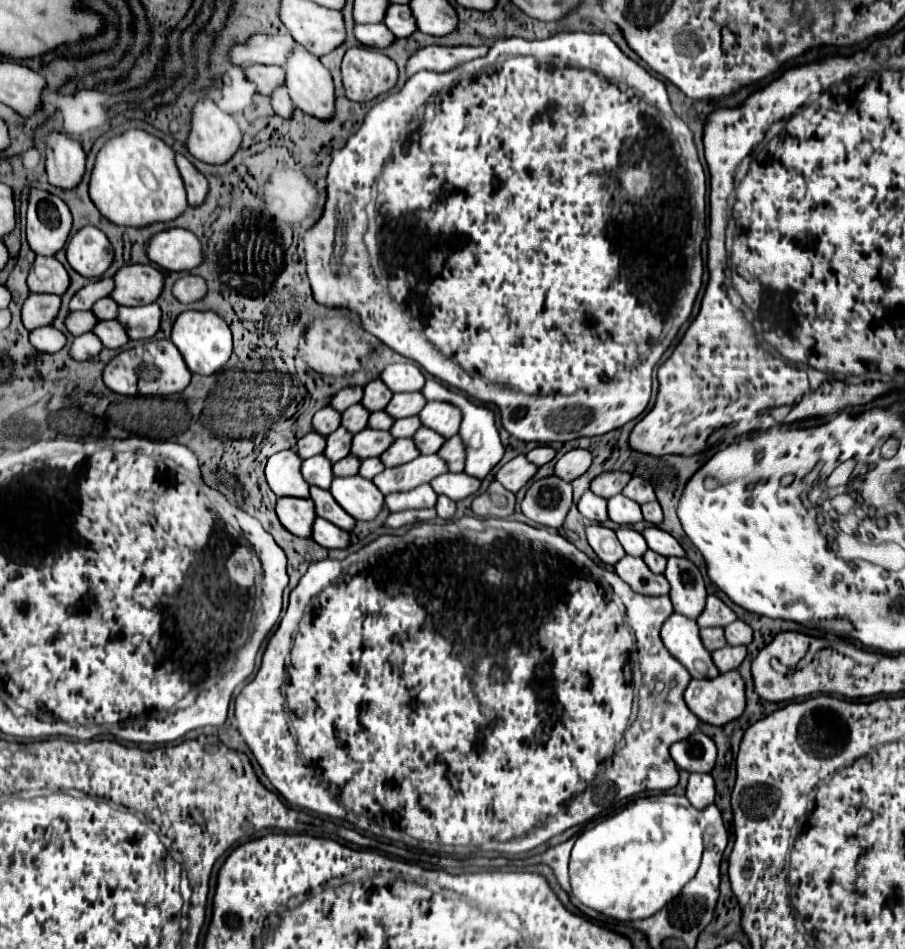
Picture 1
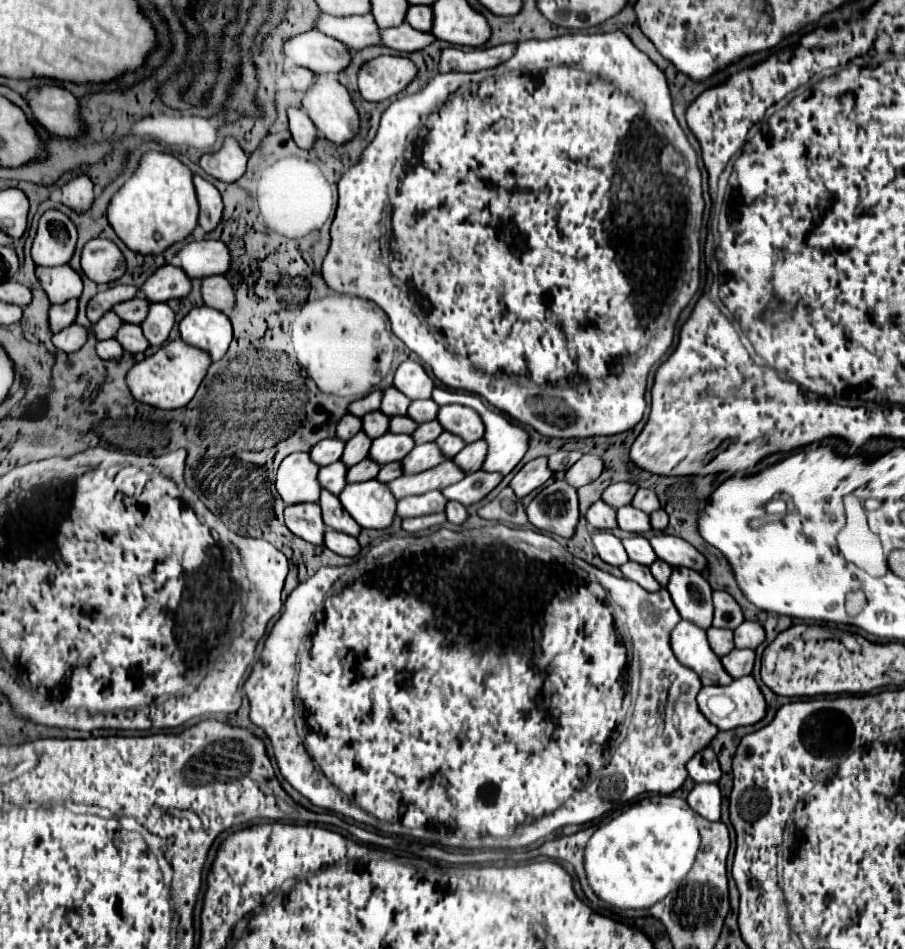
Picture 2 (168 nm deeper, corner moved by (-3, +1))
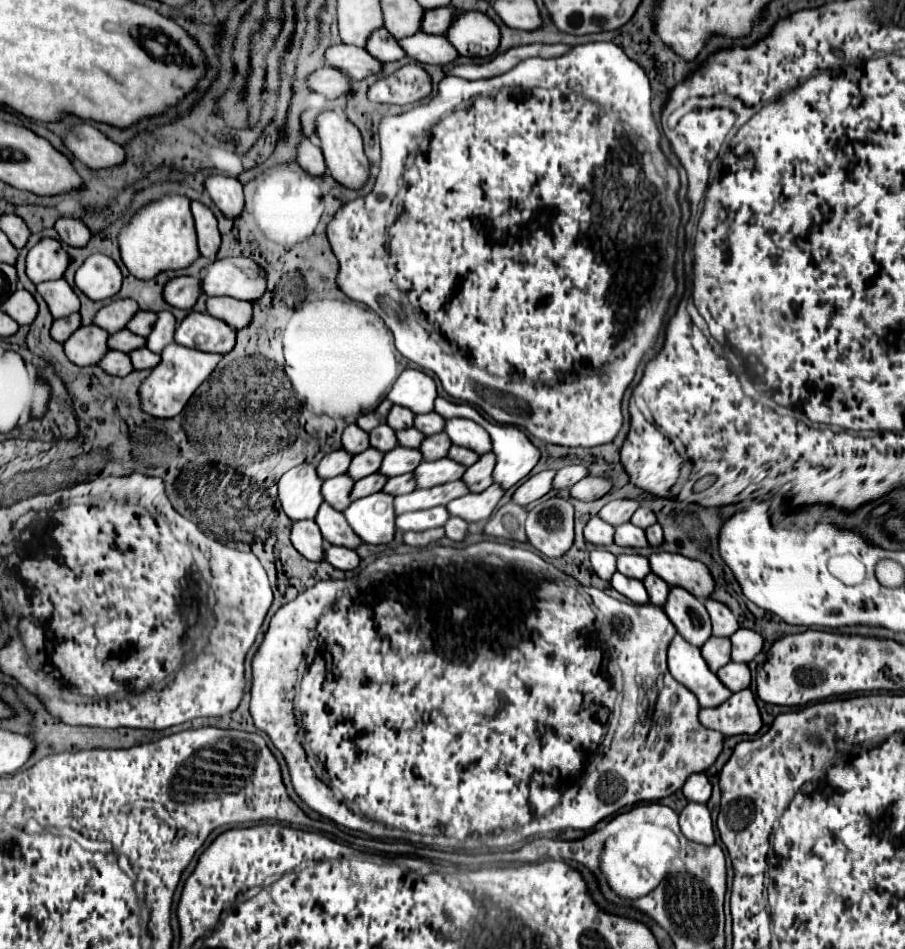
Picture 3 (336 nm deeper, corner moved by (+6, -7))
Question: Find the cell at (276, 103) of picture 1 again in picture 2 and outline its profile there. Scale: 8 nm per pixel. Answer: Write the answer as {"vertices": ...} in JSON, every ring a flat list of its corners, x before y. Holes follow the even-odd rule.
{"vertices":[[288,107,288,121,290,121,290,133,298,143,298,147,310,149,318,137,318,129,310,121,310,117,302,109]]}

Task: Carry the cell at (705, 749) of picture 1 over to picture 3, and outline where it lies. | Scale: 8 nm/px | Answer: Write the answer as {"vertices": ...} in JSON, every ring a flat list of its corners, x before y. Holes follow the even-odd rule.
{"vertices":[[693,773,683,785,683,795,687,797,687,801,707,803,711,797,711,783,709,783,707,775,705,773]]}

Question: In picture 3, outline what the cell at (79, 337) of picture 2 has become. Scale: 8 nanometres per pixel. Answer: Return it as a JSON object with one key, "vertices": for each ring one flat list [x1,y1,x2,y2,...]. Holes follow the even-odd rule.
{"vertices":[[89,325,89,327,79,327,65,343,65,353,67,357,79,365,79,367,89,367,89,365,97,365,101,361,101,357,109,351,107,341,109,341,109,333,97,325]]}

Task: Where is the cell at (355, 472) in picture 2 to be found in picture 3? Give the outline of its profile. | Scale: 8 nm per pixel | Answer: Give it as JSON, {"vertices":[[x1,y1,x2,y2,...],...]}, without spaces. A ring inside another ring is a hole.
{"vertices":[[373,473,373,475,369,475,369,477,363,477,363,479,355,481,355,487,353,487,353,491,351,491,351,499,357,501,357,499,361,499,361,497,367,497,367,495,373,495,373,493,383,491,385,481,387,481,387,477,381,475,381,473]]}

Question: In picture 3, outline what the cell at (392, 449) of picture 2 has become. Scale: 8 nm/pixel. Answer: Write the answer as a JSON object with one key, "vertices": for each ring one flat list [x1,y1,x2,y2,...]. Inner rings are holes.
{"vertices":[[399,445,393,451,385,453,379,473,387,475,387,477,397,477,403,473,411,473,421,461,423,461,423,457,421,457,419,449,409,449,409,447]]}

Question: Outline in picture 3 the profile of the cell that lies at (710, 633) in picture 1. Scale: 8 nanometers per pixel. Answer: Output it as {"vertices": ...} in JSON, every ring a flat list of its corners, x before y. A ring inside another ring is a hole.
{"vertices":[[709,637,707,643,701,647,701,653,709,669,717,673,723,665,731,661,731,641,725,637]]}

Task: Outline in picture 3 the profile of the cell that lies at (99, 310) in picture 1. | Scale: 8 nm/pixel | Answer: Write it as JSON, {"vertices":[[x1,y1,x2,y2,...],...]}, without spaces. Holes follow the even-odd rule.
{"vertices":[[139,311,127,325,127,329,131,333,137,333,141,337,147,337,153,331,153,323,157,321,157,313,151,311]]}

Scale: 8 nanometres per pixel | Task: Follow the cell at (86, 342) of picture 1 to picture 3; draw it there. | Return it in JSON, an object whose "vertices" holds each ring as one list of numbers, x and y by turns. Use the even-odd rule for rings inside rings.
{"vertices":[[111,351,111,353,107,353,107,355,101,359,99,367,101,367,105,373,117,375,117,377,125,377,125,375,129,375,129,373,133,371,131,357,125,355,125,353,121,353,121,351]]}

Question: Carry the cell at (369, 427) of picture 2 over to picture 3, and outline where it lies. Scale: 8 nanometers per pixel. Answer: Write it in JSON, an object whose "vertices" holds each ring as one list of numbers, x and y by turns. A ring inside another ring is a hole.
{"vertices":[[379,425,369,435,371,435,371,447,379,449,381,453,387,453,389,449,395,449,399,445,395,431,389,429,389,425]]}

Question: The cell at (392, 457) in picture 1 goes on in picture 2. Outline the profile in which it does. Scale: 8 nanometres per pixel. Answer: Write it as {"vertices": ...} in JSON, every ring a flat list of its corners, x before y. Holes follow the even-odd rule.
{"vertices":[[424,443,424,445,416,445,400,463,404,473,420,473,424,469,436,467,444,459,446,457,440,453,436,443]]}

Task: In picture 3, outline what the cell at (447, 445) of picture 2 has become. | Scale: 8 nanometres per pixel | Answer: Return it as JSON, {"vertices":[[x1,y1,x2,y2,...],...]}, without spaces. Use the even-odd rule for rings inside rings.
{"vertices":[[453,445,451,449,449,449,449,457,453,459,453,461,457,461,457,463,461,463,461,465,473,465,473,461,477,461,477,457,479,455,475,455,473,451,469,451,469,449,465,449,465,447,457,447,457,445]]}

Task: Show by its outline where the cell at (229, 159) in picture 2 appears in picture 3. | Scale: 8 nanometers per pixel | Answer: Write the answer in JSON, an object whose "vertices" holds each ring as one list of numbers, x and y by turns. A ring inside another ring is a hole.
{"vertices":[[211,175,207,177,205,187,213,203,223,213,223,217,233,219,233,221,241,217,245,199,243,199,243,185,237,179,225,177,225,175]]}

